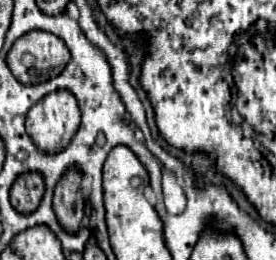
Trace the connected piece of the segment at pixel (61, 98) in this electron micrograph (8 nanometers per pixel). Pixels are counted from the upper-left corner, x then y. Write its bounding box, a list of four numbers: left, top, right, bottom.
[27,91,81,153]

